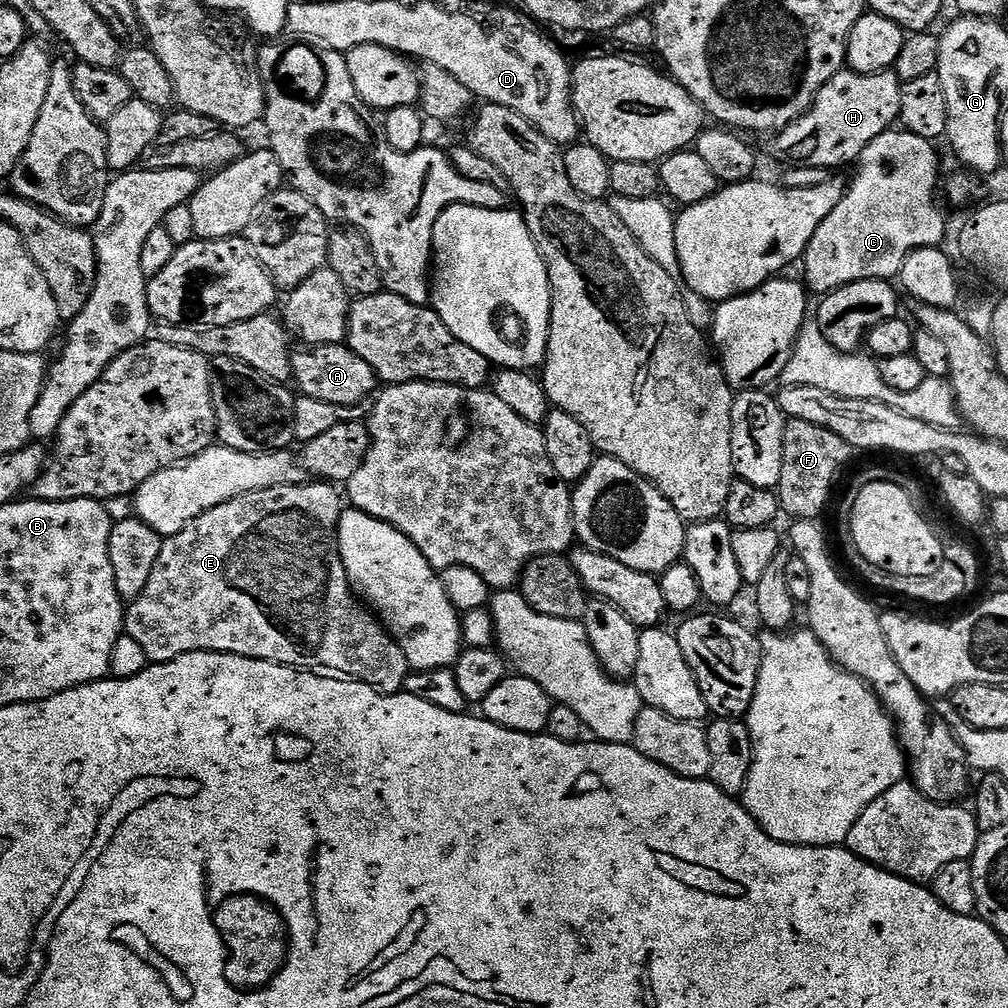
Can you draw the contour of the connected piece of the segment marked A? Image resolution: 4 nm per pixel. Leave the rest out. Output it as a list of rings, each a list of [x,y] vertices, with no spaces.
[[[347,343],[297,347],[292,354],[292,380],[303,395],[318,398],[318,402],[330,402],[340,410],[351,410],[356,404],[365,403],[378,385],[376,371],[358,358]]]

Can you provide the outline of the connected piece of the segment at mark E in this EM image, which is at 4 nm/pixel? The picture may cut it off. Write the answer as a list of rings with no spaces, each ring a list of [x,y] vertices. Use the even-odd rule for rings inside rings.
[[[328,482],[283,484],[277,488],[267,488],[261,492],[239,496],[230,502],[222,502],[214,506],[214,510],[206,510],[206,514],[198,514],[198,518],[194,518],[185,528],[178,530],[178,534],[164,540],[162,554],[158,554],[158,562],[154,562],[154,571],[150,574],[150,582],[146,582],[146,590],[142,590],[139,598],[127,605],[124,613],[126,635],[134,638],[134,642],[139,642],[142,650],[146,650],[149,661],[157,664],[165,664],[167,660],[173,660],[187,652],[229,652],[235,656],[284,664],[288,668],[323,670],[340,678],[359,680],[360,683],[373,688],[375,692],[381,692],[383,696],[394,696],[404,691],[404,683],[410,675],[406,654],[402,654],[391,632],[361,603],[353,592],[351,584],[348,583],[348,575],[336,541],[336,528],[340,524],[342,511],[342,496],[332,488],[335,487]]]

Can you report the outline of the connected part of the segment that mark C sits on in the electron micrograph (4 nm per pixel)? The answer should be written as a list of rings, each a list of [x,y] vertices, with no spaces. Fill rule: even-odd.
[[[889,130],[878,134],[878,138],[874,138],[874,142],[870,142],[870,146],[866,146],[866,150],[859,159],[858,169],[860,173],[852,180],[852,185],[847,185],[844,197],[838,202],[838,206],[834,206],[834,210],[822,222],[822,226],[818,226],[818,230],[814,230],[814,238],[810,238],[808,248],[802,257],[802,265],[804,264],[804,276],[807,287],[813,293],[827,294],[838,290],[842,286],[846,286],[850,282],[862,282],[863,280],[886,280],[891,281],[893,278],[899,277],[900,268],[906,262],[906,258],[916,248],[935,248],[943,245],[944,240],[944,212],[940,209],[940,204],[936,201],[936,179],[940,176],[940,160],[936,157],[937,145],[933,141],[926,138],[918,138],[918,134],[906,132],[903,130]]]

